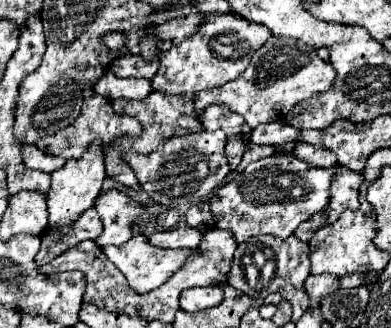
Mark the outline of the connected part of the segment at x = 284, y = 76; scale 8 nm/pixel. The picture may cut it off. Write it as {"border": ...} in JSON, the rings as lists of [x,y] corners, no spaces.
{"border":[[[272,36],[258,52],[254,52],[246,72],[232,80],[222,88],[210,88],[206,92],[198,92],[194,96],[194,110],[200,116],[210,104],[226,106],[232,112],[240,114],[250,128],[256,128],[264,122],[286,120],[286,114],[294,108],[294,104],[308,100],[320,92],[326,92],[336,78],[336,72],[330,62],[318,58],[316,50],[292,38]]]}

